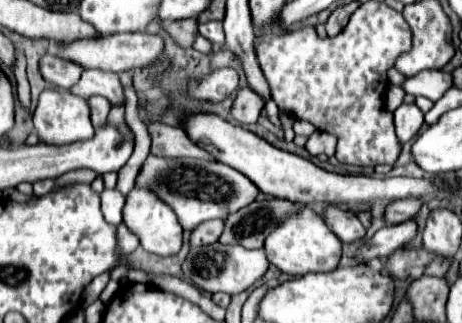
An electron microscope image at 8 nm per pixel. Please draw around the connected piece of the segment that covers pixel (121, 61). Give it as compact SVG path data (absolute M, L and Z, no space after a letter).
M115 33L115 35L97 35L91 39L79 39L71 43L57 43L55 55L77 63L85 69L101 69L101 71L131 71L141 69L157 61L159 53L163 51L163 39L159 35L147 35L147 33Z

